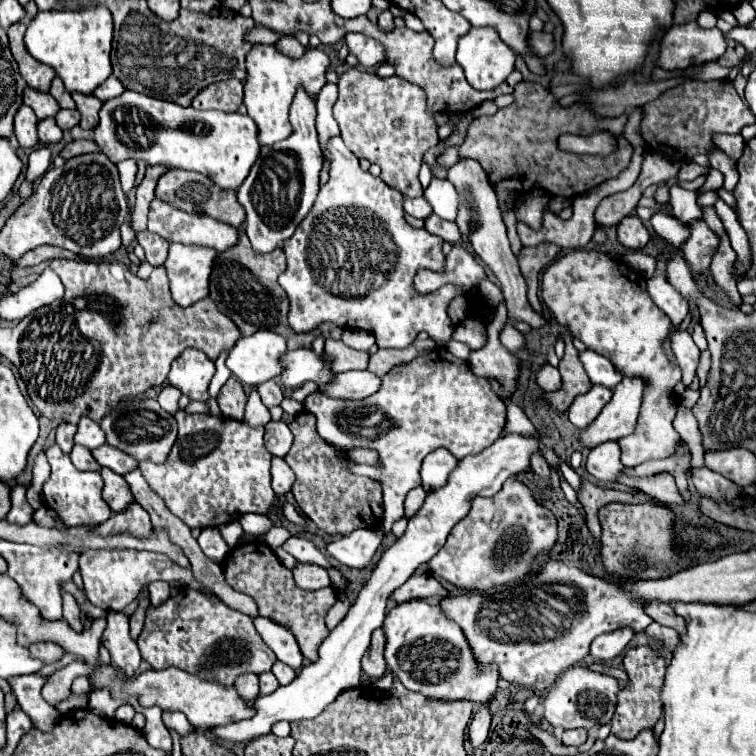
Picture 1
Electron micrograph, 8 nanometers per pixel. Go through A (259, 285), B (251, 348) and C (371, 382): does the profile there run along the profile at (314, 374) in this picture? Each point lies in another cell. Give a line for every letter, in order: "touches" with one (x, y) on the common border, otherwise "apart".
A: touches (299, 348)
B: touches (281, 364)
C: touches (328, 383)

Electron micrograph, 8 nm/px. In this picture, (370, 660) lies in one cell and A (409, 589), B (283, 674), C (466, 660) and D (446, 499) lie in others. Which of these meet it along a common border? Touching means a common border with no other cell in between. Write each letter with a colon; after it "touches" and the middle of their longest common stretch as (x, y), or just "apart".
A: apart
B: apart
C: touches (384, 648)
D: touches (367, 648)

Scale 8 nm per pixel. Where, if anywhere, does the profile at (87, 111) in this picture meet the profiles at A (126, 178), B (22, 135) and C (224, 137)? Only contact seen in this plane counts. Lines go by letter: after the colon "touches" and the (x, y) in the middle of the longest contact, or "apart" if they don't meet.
A: apart
B: apart
C: touches (98, 116)

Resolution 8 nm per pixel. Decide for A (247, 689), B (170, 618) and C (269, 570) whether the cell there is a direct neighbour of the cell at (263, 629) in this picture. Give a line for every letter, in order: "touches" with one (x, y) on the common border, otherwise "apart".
A: apart
B: touches (264, 641)
C: touches (287, 629)

